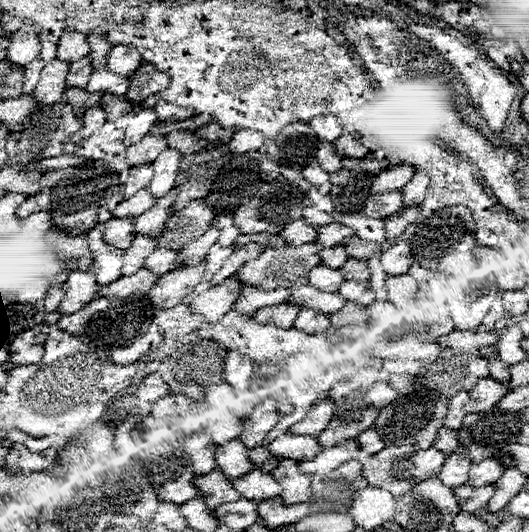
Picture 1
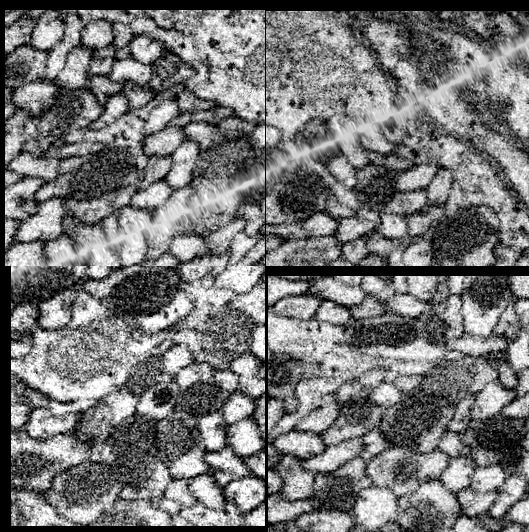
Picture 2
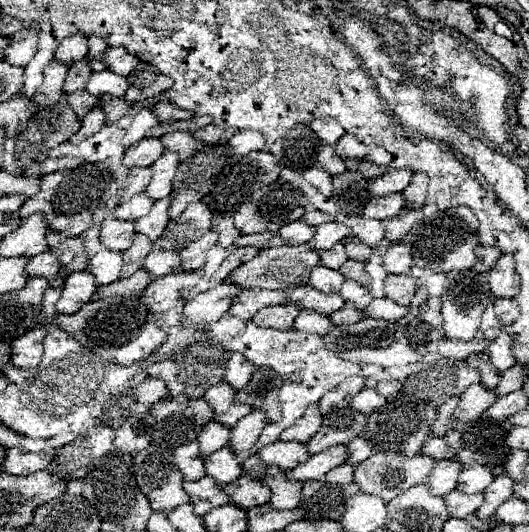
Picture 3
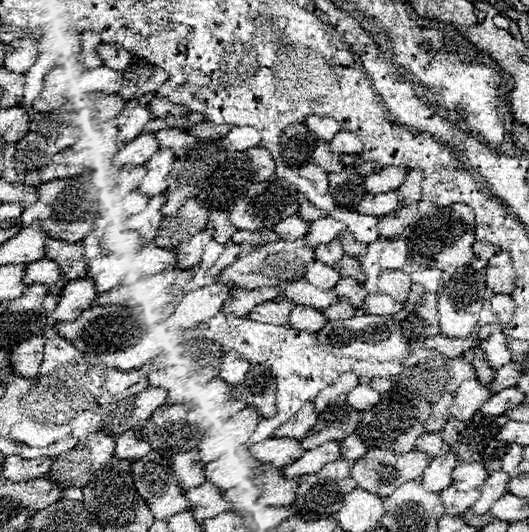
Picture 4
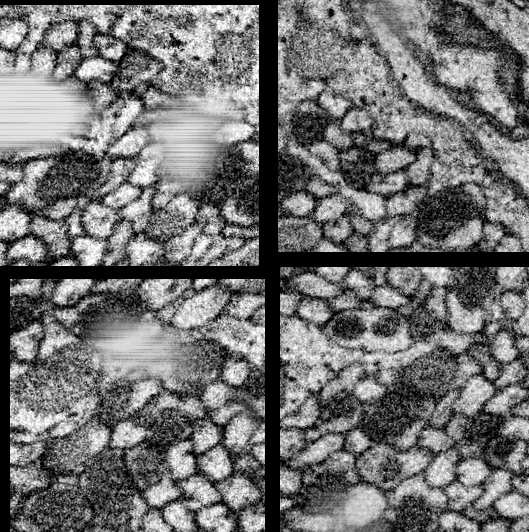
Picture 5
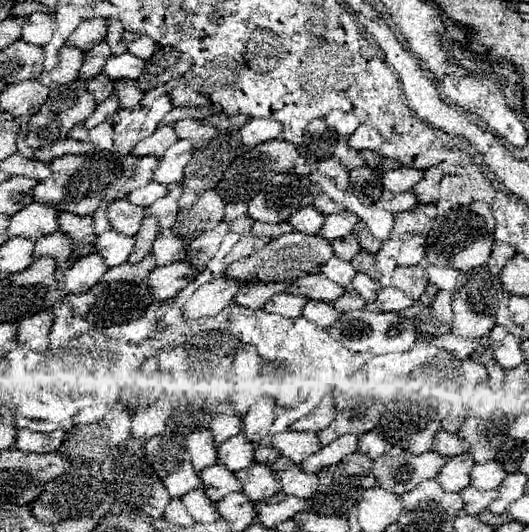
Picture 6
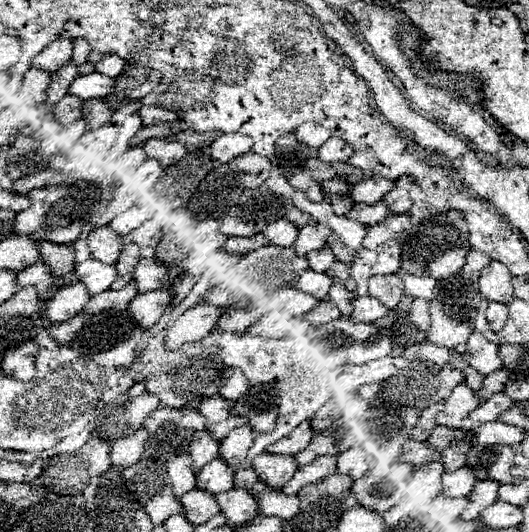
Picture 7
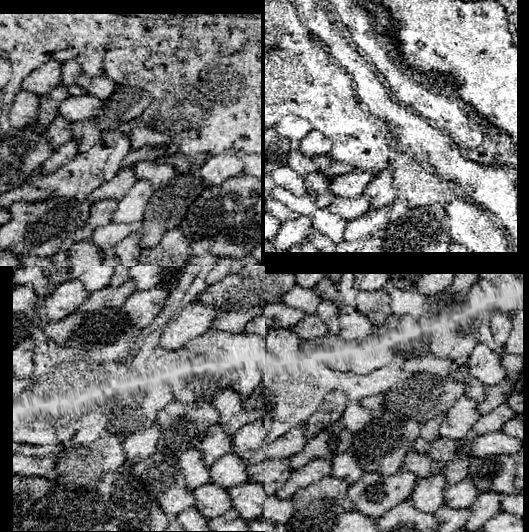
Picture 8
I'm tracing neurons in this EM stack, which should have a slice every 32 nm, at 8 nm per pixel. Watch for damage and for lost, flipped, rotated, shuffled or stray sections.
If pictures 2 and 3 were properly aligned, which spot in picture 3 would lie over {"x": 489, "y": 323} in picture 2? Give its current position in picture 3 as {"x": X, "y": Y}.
{"x": 471, "y": 323}

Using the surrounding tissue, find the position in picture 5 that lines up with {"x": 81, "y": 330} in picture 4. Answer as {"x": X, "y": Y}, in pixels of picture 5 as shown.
{"x": 82, "y": 315}

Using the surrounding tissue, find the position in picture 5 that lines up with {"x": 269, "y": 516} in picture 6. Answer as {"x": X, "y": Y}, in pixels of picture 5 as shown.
{"x": 246, "y": 528}

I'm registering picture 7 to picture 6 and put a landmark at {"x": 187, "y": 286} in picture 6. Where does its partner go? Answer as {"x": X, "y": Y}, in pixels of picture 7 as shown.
{"x": 173, "y": 310}

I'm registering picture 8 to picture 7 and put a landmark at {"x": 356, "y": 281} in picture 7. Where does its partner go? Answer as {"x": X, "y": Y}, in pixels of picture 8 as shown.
{"x": 346, "y": 295}

